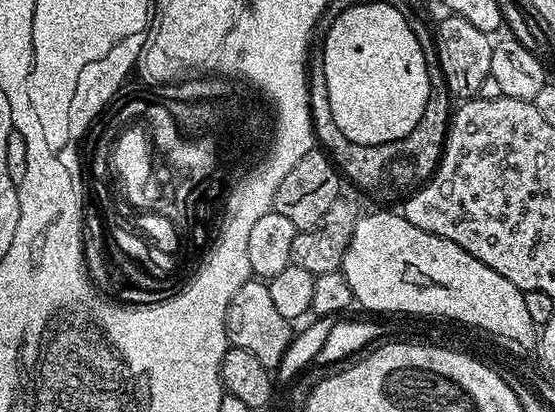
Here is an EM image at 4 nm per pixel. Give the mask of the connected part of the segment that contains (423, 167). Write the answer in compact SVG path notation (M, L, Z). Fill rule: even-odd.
M419 35L418 45L422 45L422 57L426 57L426 73L430 73L430 97L426 101L426 109L422 113L422 121L414 125L414 129L406 137L398 141L383 143L377 147L363 147L354 141L350 141L342 134L342 129L334 125L334 113L330 113L330 97L326 93L326 73L324 72L324 52L316 49L308 57L308 104L312 110L312 134L315 142L319 144L328 158L336 166L336 170L345 180L348 179L356 187L361 187L372 199L381 199L381 204L392 205L392 202L403 201L412 194L413 191L419 191L425 183L431 179L440 163L440 157L444 153L444 141L448 138L448 125L450 116L454 110L453 100L448 94L448 87L444 84L442 69L438 61L436 52L436 37L433 35Z

